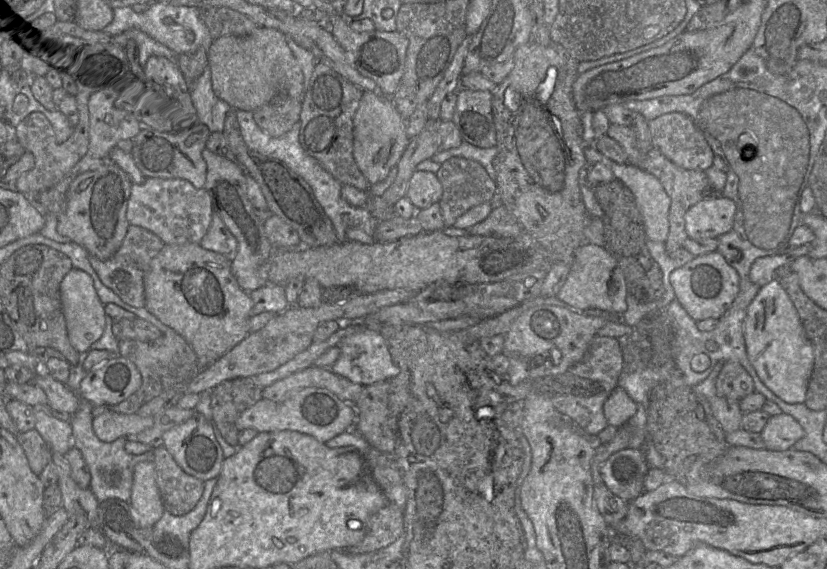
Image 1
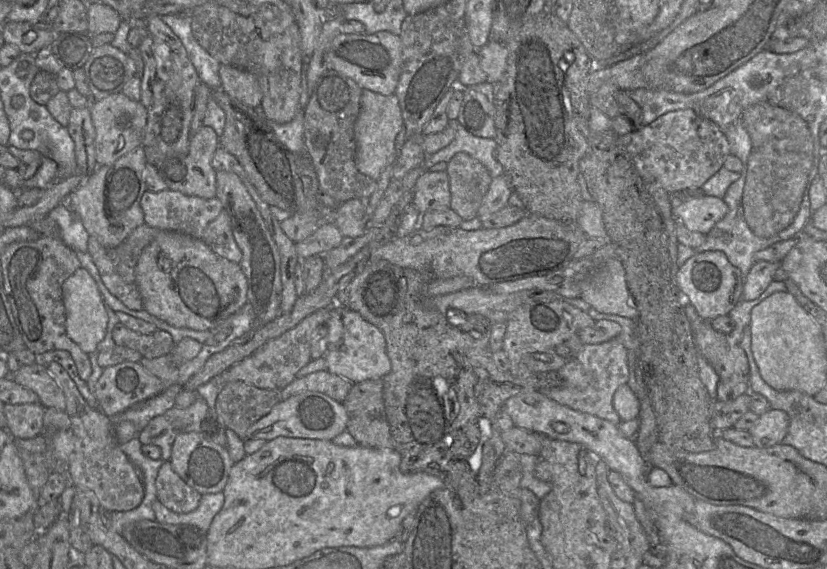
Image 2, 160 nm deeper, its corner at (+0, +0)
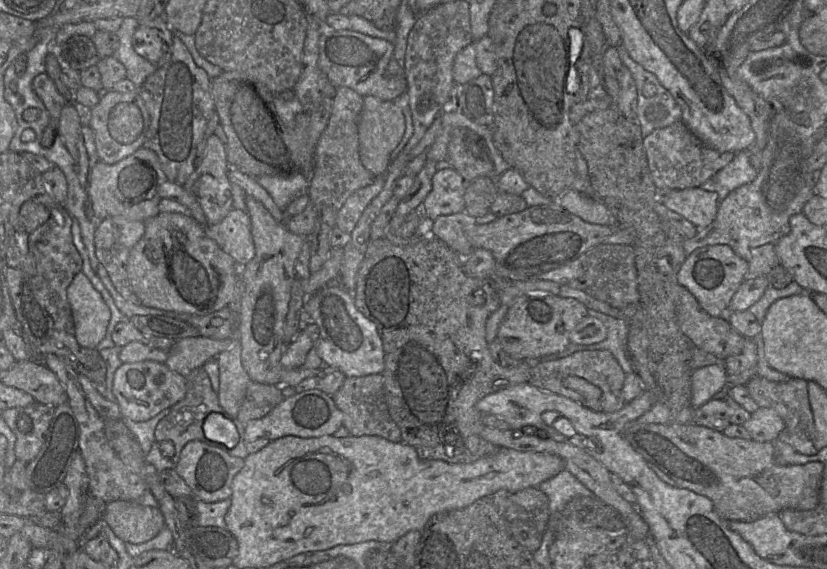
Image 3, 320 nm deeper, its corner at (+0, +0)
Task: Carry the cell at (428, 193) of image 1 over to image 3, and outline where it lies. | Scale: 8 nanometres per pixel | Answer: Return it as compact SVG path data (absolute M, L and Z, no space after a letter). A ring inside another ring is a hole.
M453 167L437 171L433 176L432 189L423 201L423 214L432 221L439 216L457 214L465 211L465 192L467 182Z

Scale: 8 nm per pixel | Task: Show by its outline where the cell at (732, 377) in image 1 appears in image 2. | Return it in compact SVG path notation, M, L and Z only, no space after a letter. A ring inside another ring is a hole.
M688 303L685 312L697 351L712 365L720 380L733 375L749 376L747 355L739 344L730 344L727 334L714 330L710 321L701 318Z

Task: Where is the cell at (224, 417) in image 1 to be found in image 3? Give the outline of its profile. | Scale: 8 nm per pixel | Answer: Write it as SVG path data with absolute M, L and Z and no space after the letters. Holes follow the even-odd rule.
M251 381L236 419L246 425L251 420L266 416L284 399L281 386Z

